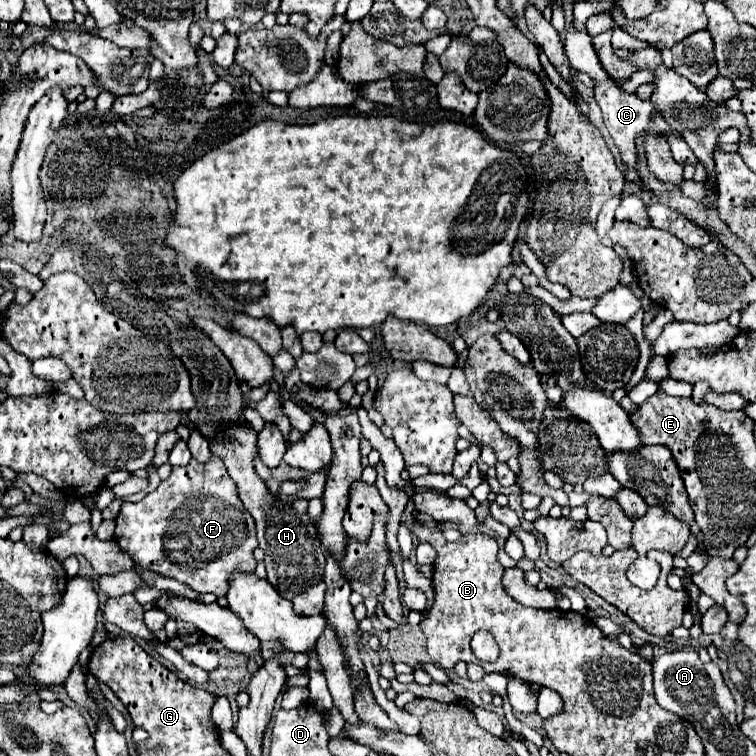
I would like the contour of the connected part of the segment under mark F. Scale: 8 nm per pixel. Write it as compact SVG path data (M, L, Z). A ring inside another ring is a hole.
M212 457L204 465L192 459L190 465L174 467L170 477L164 479L156 491L148 493L138 503L124 503L116 519L114 541L138 567L174 577L200 593L214 593L216 597L226 595L228 577L232 571L254 573L256 569L256 559L252 555L252 551L258 547L254 519L240 503L236 485L218 457Z

